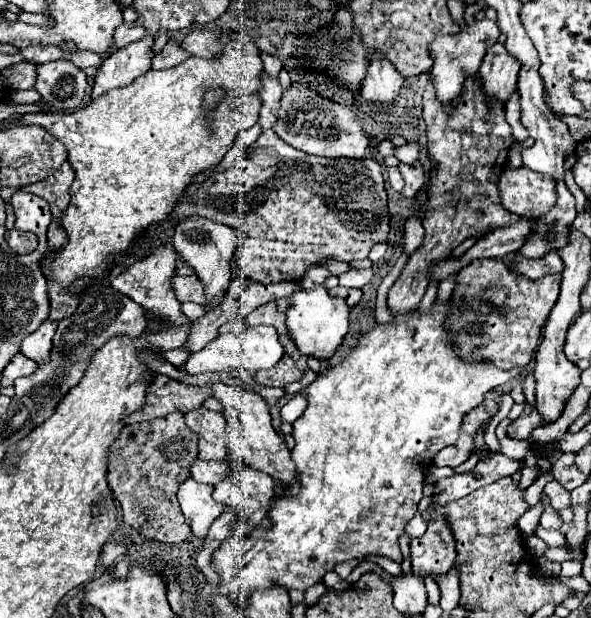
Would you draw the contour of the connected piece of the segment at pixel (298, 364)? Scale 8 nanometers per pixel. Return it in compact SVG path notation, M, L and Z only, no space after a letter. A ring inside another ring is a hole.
M282 341L284 345L284 357L280 359L278 365L274 369L268 369L268 371L258 371L254 375L254 381L258 385L264 385L264 387L286 387L288 383L294 383L294 381L300 381L304 371L308 369L308 363L304 359L304 355L300 355L296 351L296 345L292 345L290 341ZM290 347L294 347L294 361L290 357Z

